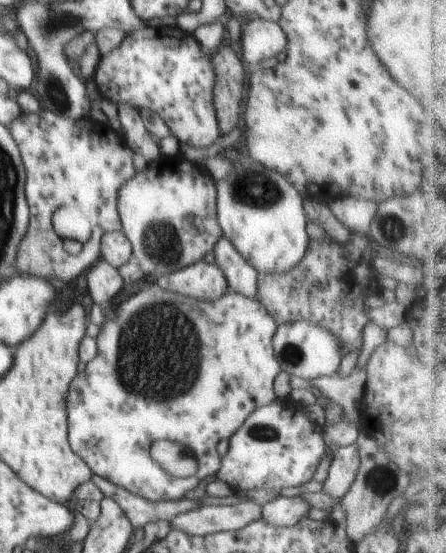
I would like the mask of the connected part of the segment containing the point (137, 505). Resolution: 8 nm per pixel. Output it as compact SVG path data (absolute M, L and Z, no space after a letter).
M92 474L92 483L102 491L104 498L114 499L124 511L124 515L128 517L128 521L132 523L132 527L145 527L150 521L160 521L166 519L171 521L176 515L195 510L200 507L202 499L196 501L194 499L178 499L178 501L160 501L160 503L152 503L142 499L140 495L134 495L130 491L126 491L118 485L112 485L107 479L102 479L98 475Z

